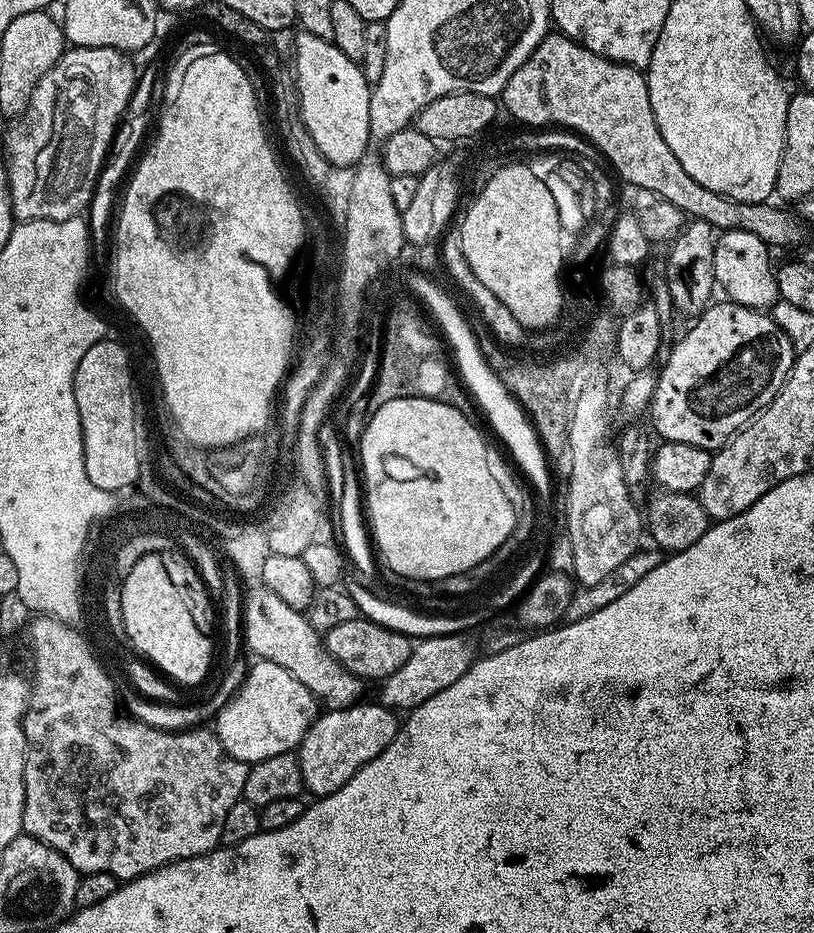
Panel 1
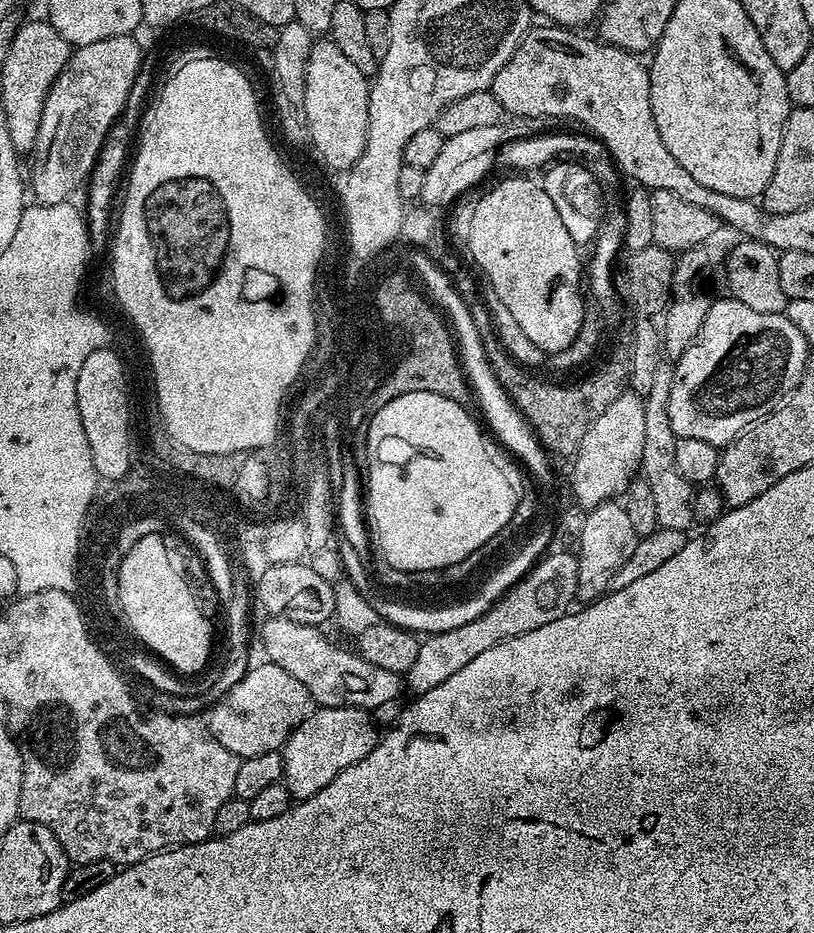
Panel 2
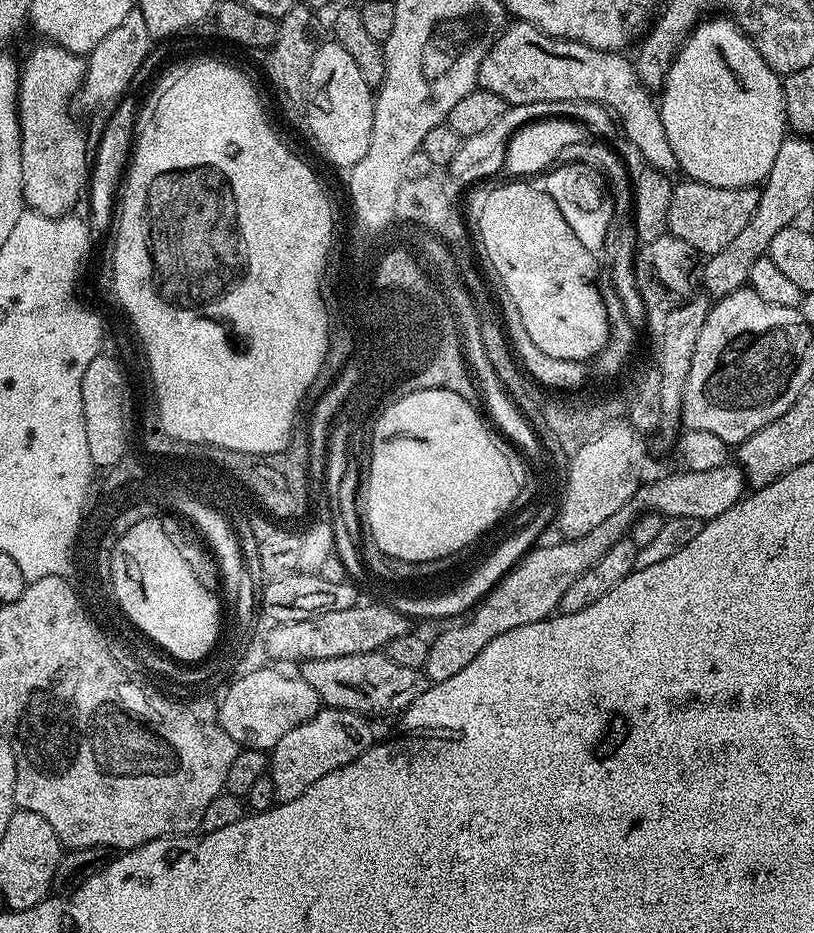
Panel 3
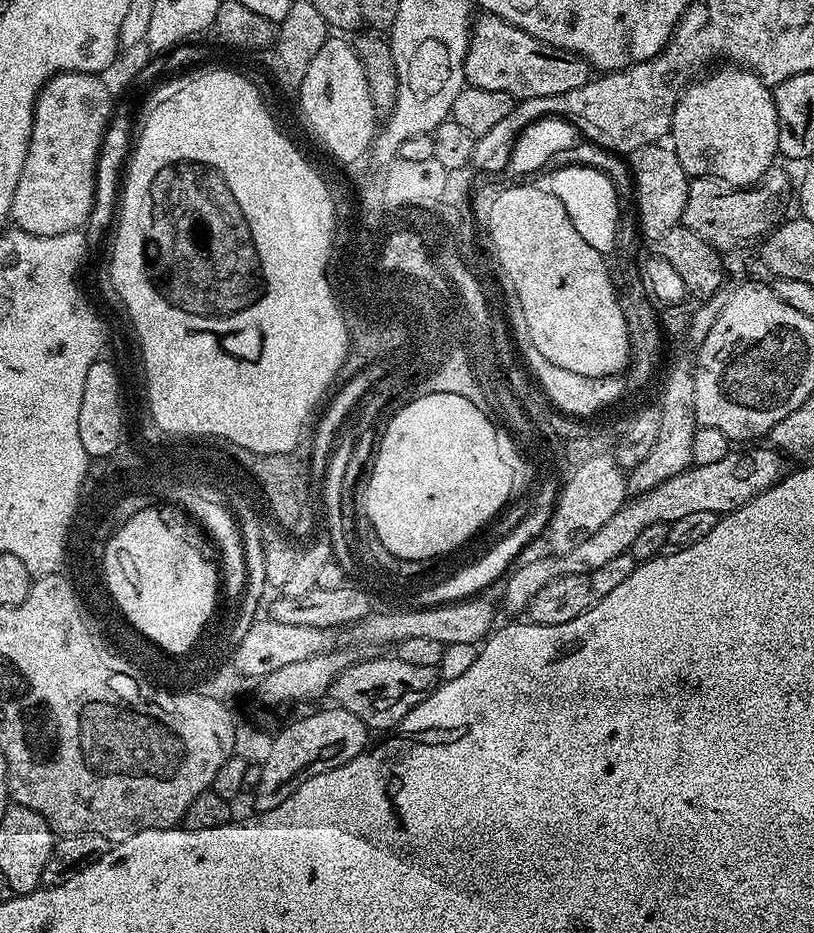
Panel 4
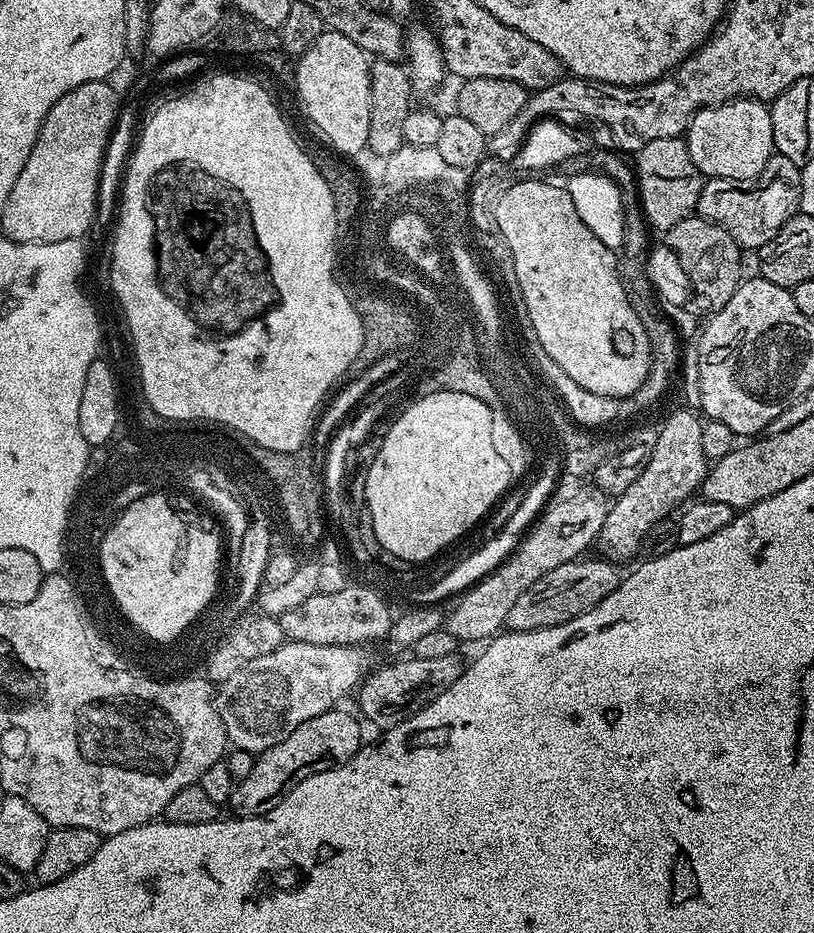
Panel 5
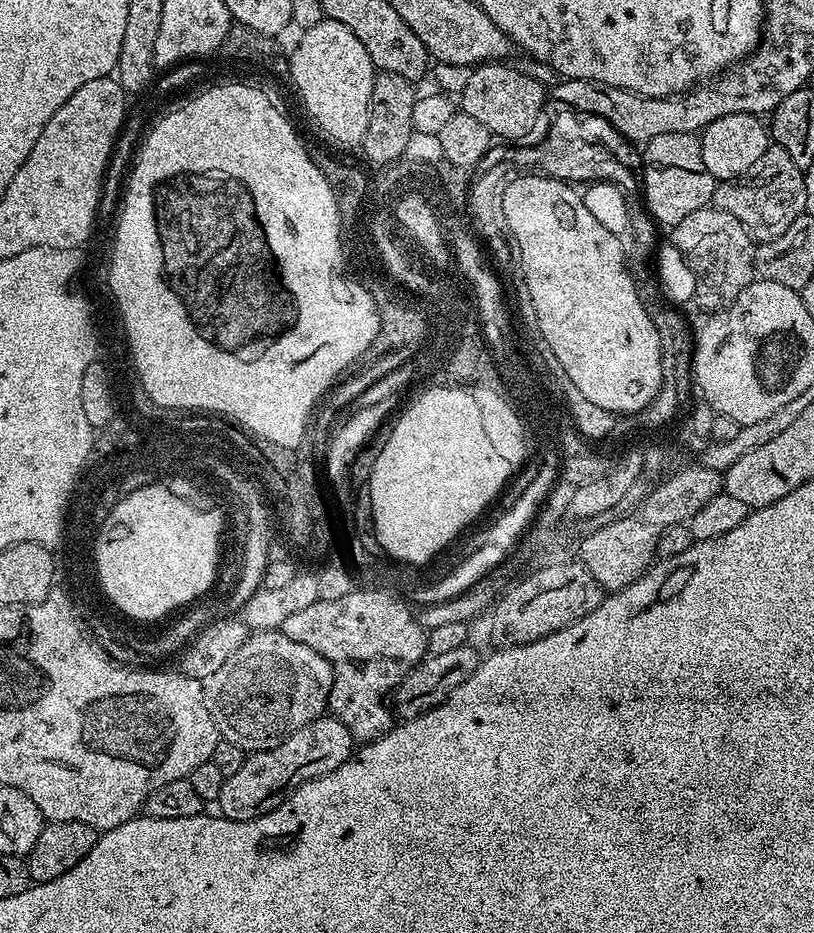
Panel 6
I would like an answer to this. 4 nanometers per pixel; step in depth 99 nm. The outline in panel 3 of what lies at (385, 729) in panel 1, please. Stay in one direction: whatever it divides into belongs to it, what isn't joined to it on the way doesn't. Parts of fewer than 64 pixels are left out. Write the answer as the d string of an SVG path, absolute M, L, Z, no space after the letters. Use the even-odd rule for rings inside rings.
M321 707L306 722L294 726L290 734L282 738L270 750L270 775L276 800L283 802L298 798L314 782L318 782L326 774L354 762L374 743L372 728L367 719L356 712L347 712L341 708Z

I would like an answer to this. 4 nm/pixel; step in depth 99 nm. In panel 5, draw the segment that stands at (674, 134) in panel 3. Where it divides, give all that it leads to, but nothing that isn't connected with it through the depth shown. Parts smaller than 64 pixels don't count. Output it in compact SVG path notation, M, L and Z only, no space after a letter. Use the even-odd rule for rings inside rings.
M727 100L725 104L698 110L686 133L690 162L706 178L752 180L774 155L772 109L762 100Z

